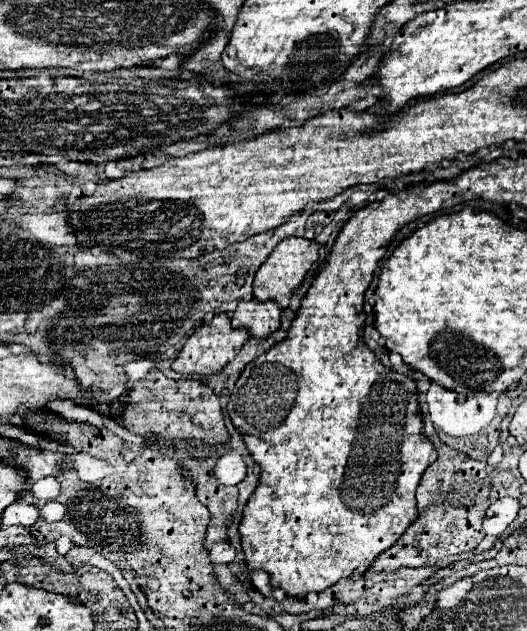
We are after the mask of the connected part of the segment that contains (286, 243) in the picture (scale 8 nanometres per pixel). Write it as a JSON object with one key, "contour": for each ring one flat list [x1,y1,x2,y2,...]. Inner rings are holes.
{"contour":[[286,238,274,248,274,252,268,256,268,260,260,266,260,270,254,276,254,298,258,302,274,300,280,308,288,308,290,298,294,290,302,284,306,272,312,268,312,264,318,260,318,244,314,240,306,238]]}

